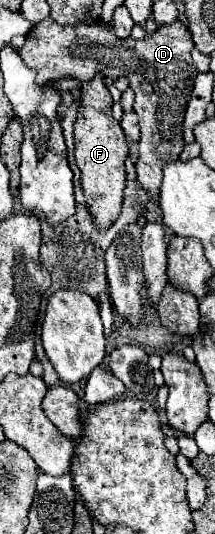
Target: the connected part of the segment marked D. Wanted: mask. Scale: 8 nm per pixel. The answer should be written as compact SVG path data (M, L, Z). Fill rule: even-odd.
M51 17L35 25L27 37L25 45L17 49L21 61L37 73L35 81L39 85L51 83L63 77L75 77L79 81L89 81L95 73L103 73L111 79L125 76L131 81L135 91L135 113L139 115L139 159L135 163L137 179L149 195L159 193L159 183L163 177L163 165L179 159L183 149L183 119L185 109L193 91L193 81L197 77L195 65L191 63L193 39L185 23L175 21L171 25L159 25L155 33L137 41L133 37L119 39L111 27L103 23L79 23L79 25L59 25Z

